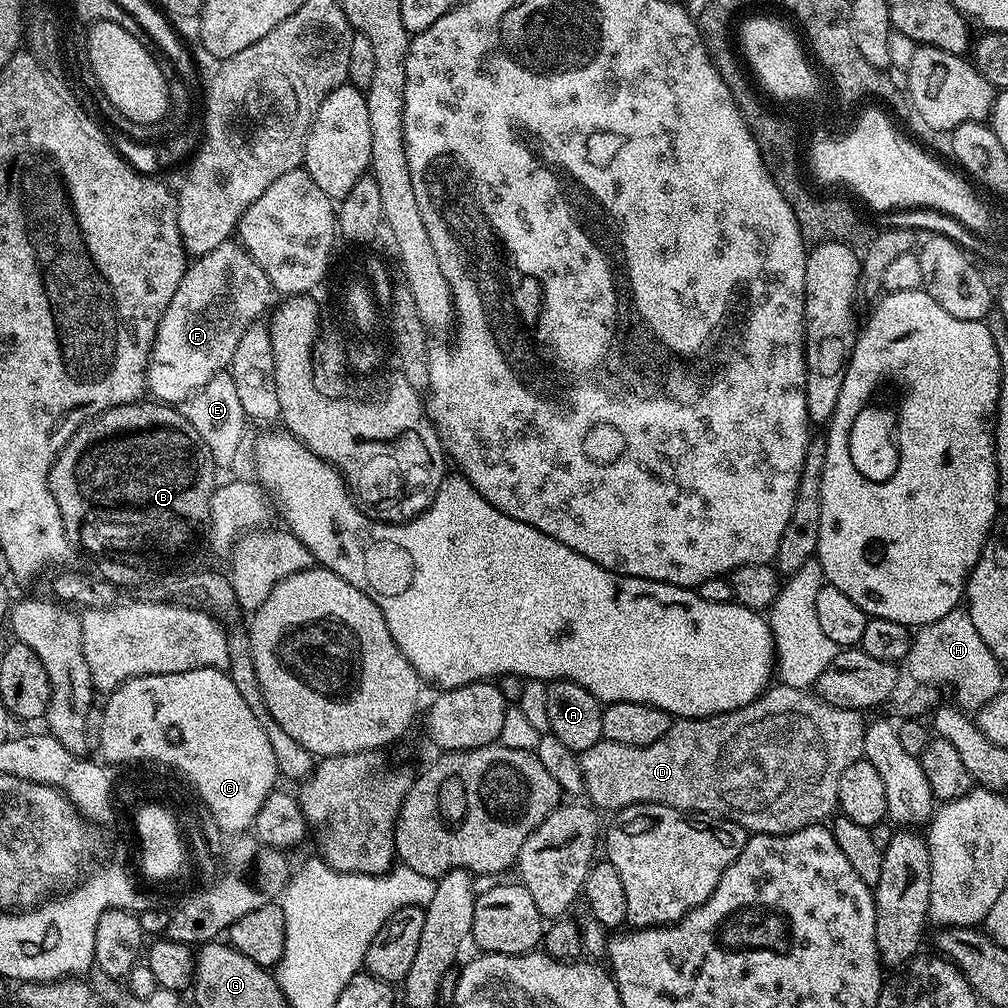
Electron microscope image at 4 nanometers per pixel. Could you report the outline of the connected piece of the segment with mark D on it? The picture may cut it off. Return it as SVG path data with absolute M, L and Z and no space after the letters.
M777 683L775 686L765 688L759 696L741 708L735 708L717 716L677 719L670 726L670 730L666 730L666 734L662 734L662 738L658 738L658 742L650 742L650 746L626 746L622 742L610 742L601 738L594 746L590 746L590 750L579 753L578 756L584 779L583 795L600 810L603 808L619 810L628 808L631 804L665 804L671 808L681 808L683 812L703 812L706 816L719 816L721 820L729 820L742 826L744 831L749 834L785 836L811 824L827 821L837 811L838 782L842 782L842 770L846 770L846 766L850 766L864 755L866 720L860 716L863 715L859 711L851 708L836 708L811 691Z

